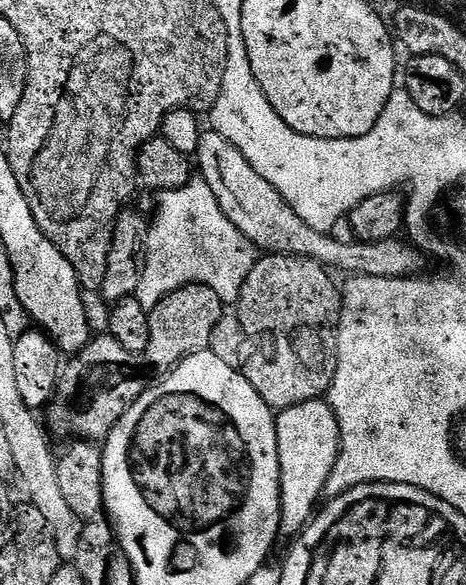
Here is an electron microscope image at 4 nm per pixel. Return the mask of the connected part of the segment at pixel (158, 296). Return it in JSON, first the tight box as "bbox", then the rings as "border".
{"bbox":[134,177,257,312],"border":[[[201,177],[158,196],[159,208],[150,220],[147,232],[147,250],[143,256],[143,272],[134,298],[141,301],[147,312],[169,293],[188,283],[204,283],[212,287],[224,305],[235,305],[245,285],[245,277],[253,269],[257,248],[233,225],[221,209],[213,189]]]}

